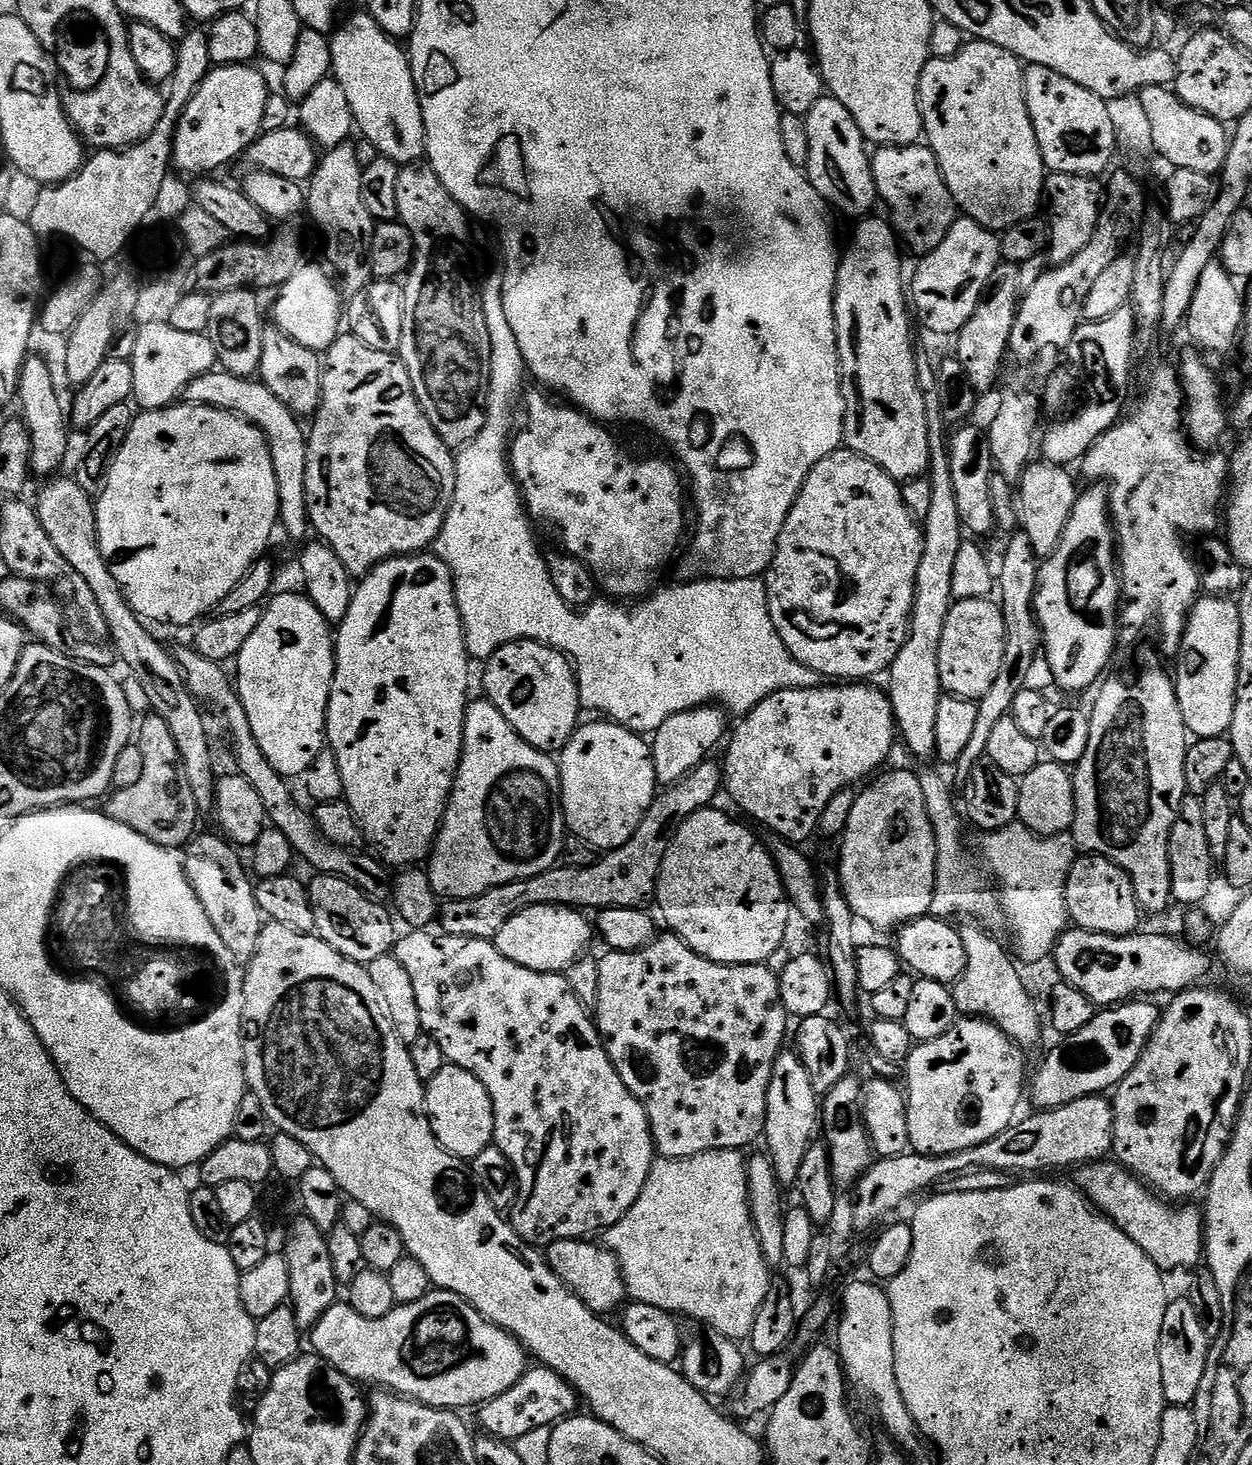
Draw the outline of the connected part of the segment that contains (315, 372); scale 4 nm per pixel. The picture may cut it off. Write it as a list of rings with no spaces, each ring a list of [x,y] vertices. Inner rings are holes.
[[[278,326],[265,327],[259,379],[297,417],[315,417],[324,393],[324,369],[321,353],[294,342]]]

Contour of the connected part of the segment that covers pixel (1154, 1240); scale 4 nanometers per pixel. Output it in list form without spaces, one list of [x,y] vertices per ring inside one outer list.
[[[1089,1162],[1079,1165],[1075,1169],[1076,1180],[1075,1187],[1079,1188],[1085,1196],[1088,1197],[1093,1208],[1097,1212],[1105,1215],[1108,1219],[1113,1220],[1116,1225],[1124,1231],[1127,1236],[1138,1246],[1146,1255],[1157,1264],[1165,1273],[1171,1274],[1175,1268],[1192,1268],[1195,1269],[1196,1263],[1201,1263],[1204,1256],[1204,1213],[1199,1207],[1195,1208],[1195,1203],[1184,1202],[1177,1206],[1167,1199],[1158,1198],[1157,1193],[1149,1188],[1143,1180],[1132,1175],[1123,1164],[1111,1162]]]

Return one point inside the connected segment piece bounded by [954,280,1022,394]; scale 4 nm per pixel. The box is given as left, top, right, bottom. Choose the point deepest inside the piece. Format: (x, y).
(984, 340)

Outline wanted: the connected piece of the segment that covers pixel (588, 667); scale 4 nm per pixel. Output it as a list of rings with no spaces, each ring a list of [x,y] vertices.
[[[489,303],[487,309],[492,357],[486,419],[476,437],[455,453],[454,498],[434,545],[435,555],[448,563],[456,581],[456,601],[464,623],[469,657],[473,661],[487,661],[503,644],[515,640],[537,640],[539,644],[548,644],[572,661],[576,678],[580,681],[580,703],[583,707],[606,710],[609,721],[641,734],[654,734],[666,718],[713,702],[723,706],[733,717],[743,718],[775,692],[785,692],[788,688],[821,687],[820,673],[798,662],[790,650],[786,650],[770,618],[768,584],[763,579],[754,576],[741,580],[699,578],[693,584],[653,591],[639,602],[597,598],[579,610],[564,601],[562,594],[558,594],[558,586],[554,586],[552,581],[545,553],[540,553],[536,545],[536,536],[532,533],[533,521],[510,463],[510,445],[518,428],[516,411],[519,408],[521,411],[522,397],[526,392],[522,350],[505,315],[504,304]]]

